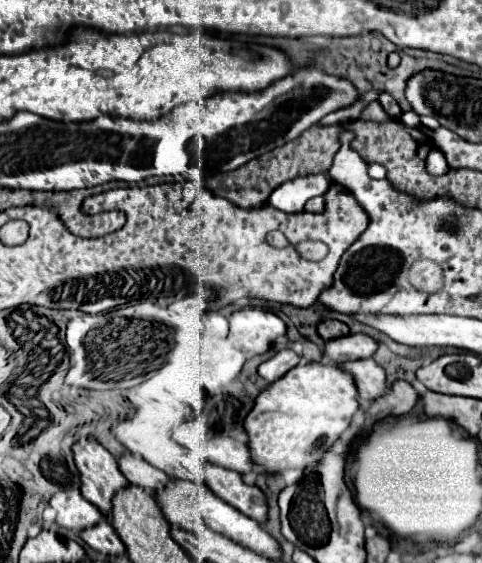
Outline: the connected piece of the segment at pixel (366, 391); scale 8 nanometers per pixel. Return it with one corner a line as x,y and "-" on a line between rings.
372,357
360,361
348,361
342,363
340,367
354,375
360,399
374,401
386,393
386,371

